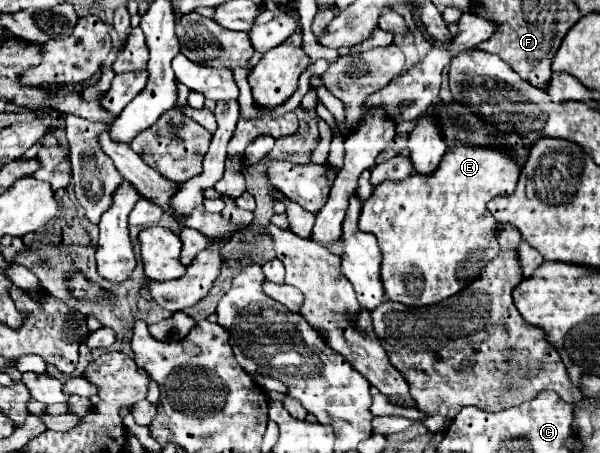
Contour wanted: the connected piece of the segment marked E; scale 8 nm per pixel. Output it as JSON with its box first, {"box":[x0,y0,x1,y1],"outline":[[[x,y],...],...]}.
{"box":[358,141,520,307],"outline":[[[456,141],[430,175],[410,173],[410,177],[402,181],[384,181],[374,187],[370,199],[362,205],[358,225],[362,231],[374,233],[378,239],[384,257],[382,283],[386,299],[407,307],[424,307],[462,291],[472,279],[480,277],[484,267],[500,253],[500,227],[494,215],[490,215],[486,203],[494,199],[494,195],[510,193],[518,183],[520,169],[520,163],[506,145],[476,147]]]}

